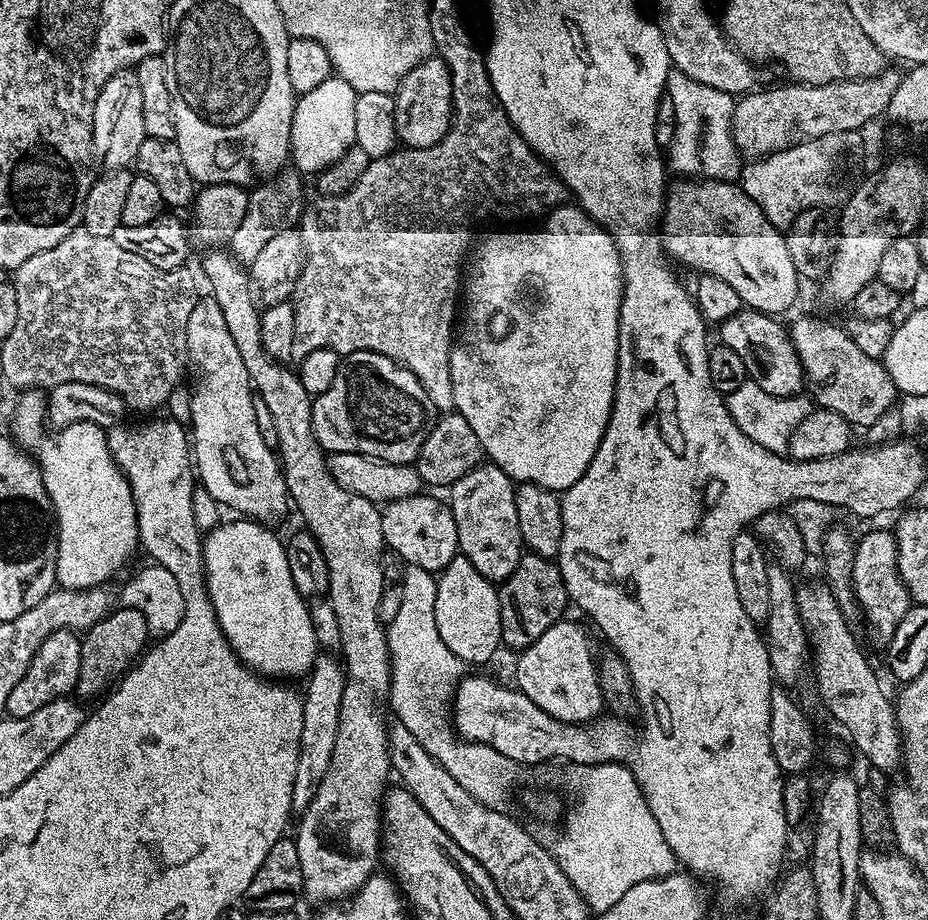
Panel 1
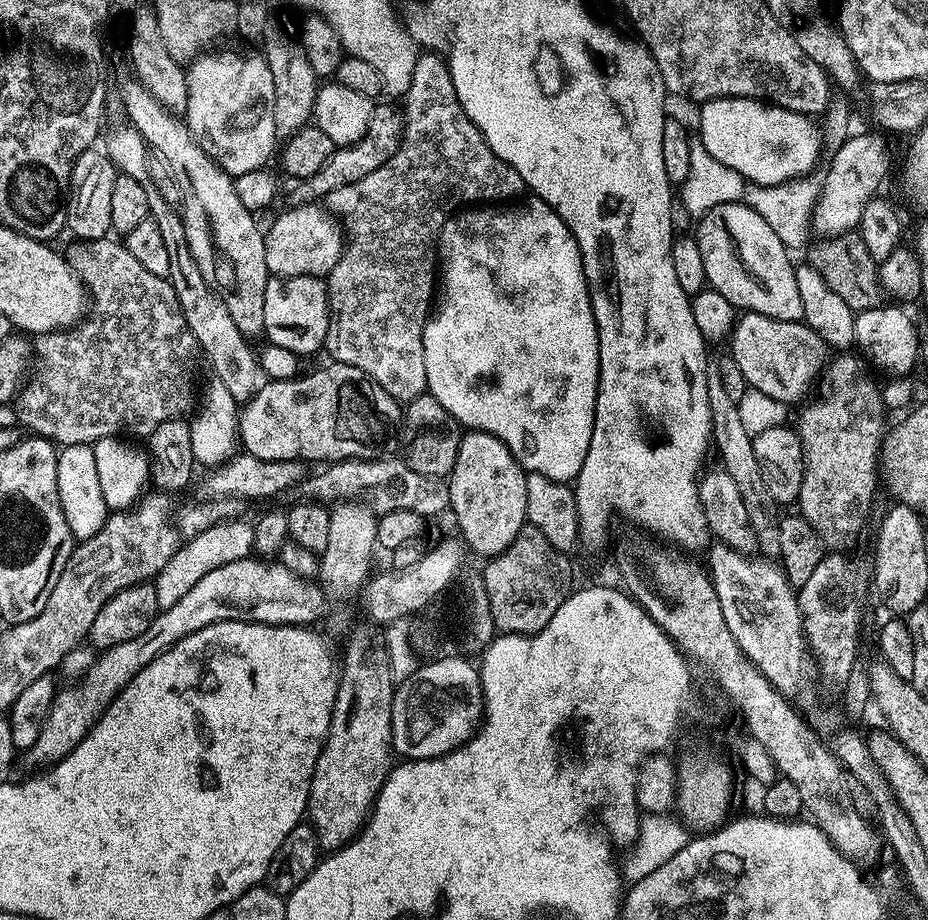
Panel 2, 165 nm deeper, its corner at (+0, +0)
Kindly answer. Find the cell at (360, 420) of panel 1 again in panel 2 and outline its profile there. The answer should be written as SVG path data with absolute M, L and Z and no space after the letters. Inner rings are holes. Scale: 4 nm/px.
M328 362L325 368L320 368L317 372L305 371L303 374L294 377L292 380L269 380L266 387L256 395L255 400L247 401L243 405L242 411L239 413L240 418L240 434L239 441L247 455L258 458L259 460L269 460L270 462L278 462L279 460L299 460L301 462L309 462L308 460L324 460L323 462L335 462L338 460L382 460L396 448L396 443L402 440L402 404L401 401L394 399L390 394L386 394L386 390L382 390L382 386L378 381L372 380L362 370L358 370L358 366L350 366L349 364L337 364Z

